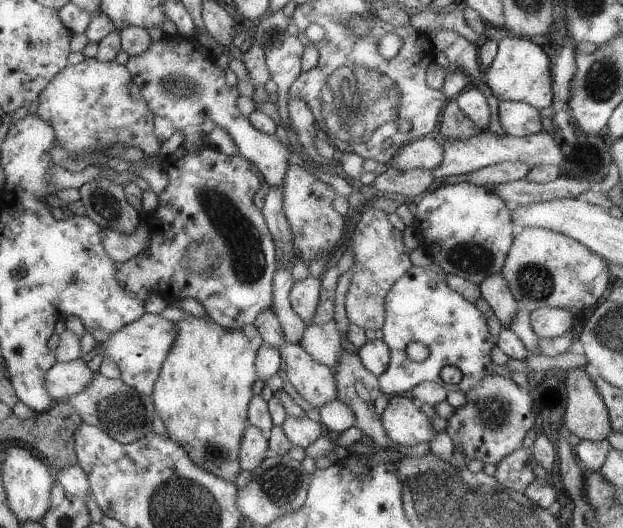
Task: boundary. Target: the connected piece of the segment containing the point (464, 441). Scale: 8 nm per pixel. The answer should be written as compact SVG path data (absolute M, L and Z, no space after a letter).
M489 374L464 393L465 404L456 407L448 417L445 433L455 446L461 447L465 459L478 459L481 463L497 465L504 457L522 447L525 435L535 425L533 393L531 387L522 388L514 380Z

